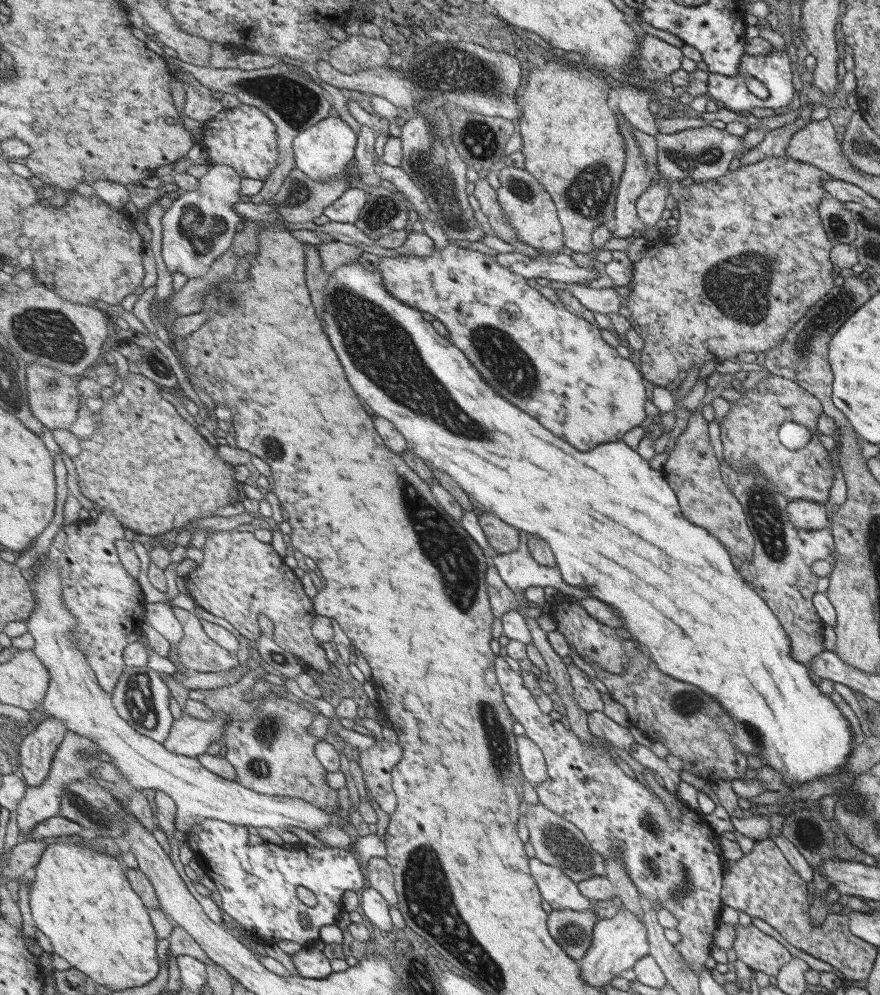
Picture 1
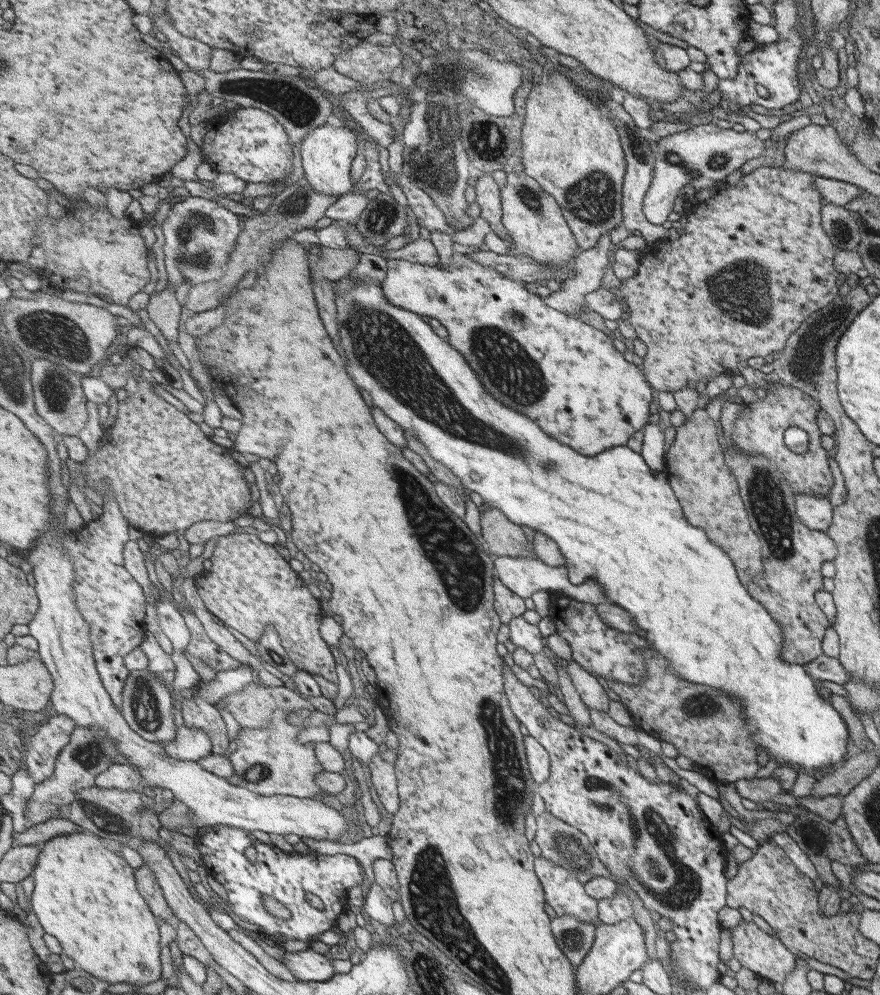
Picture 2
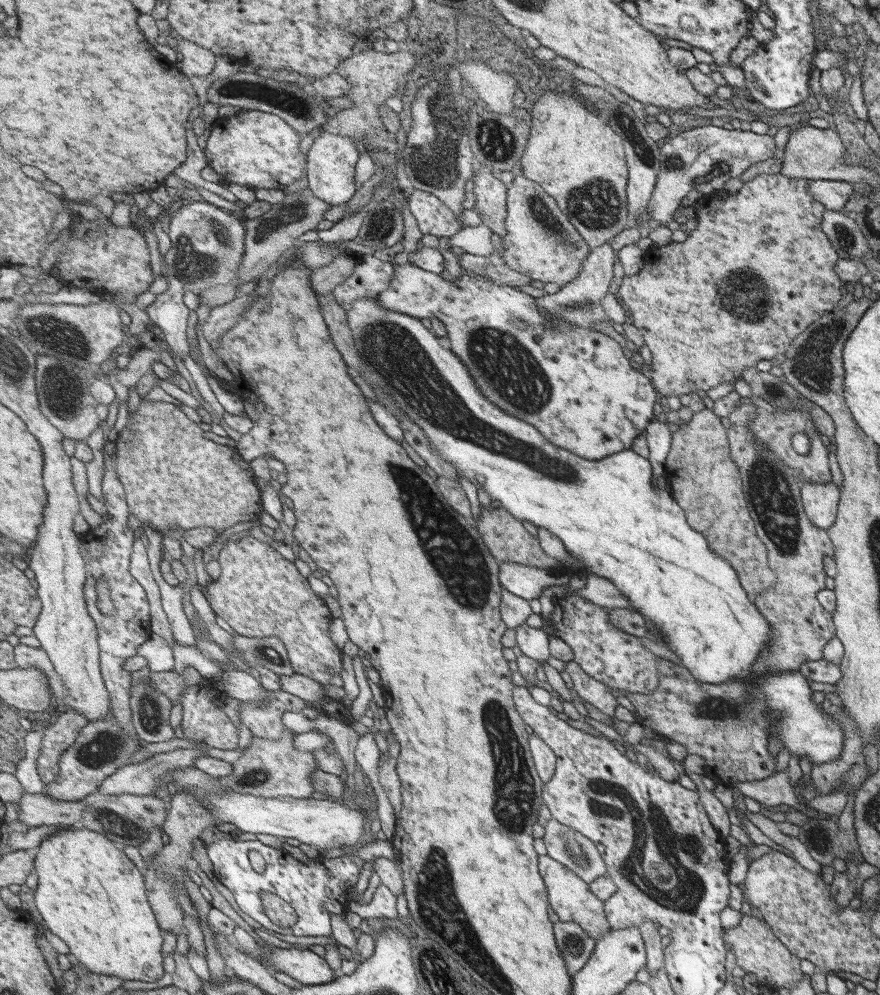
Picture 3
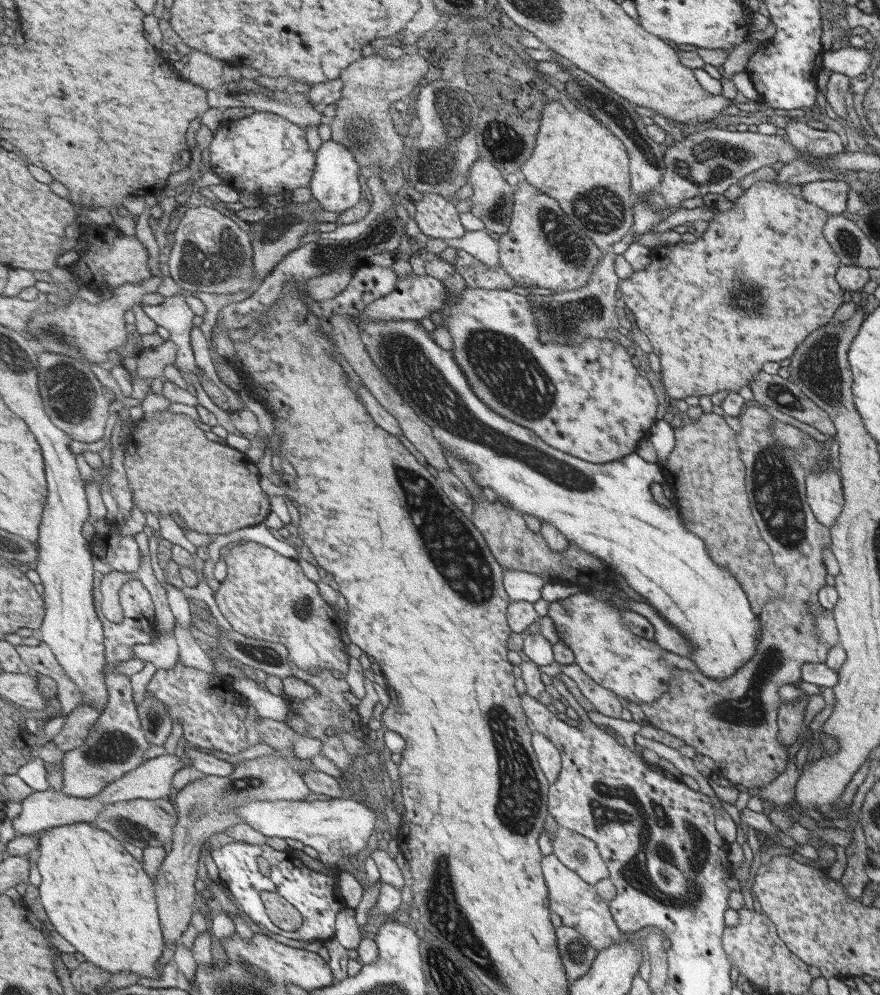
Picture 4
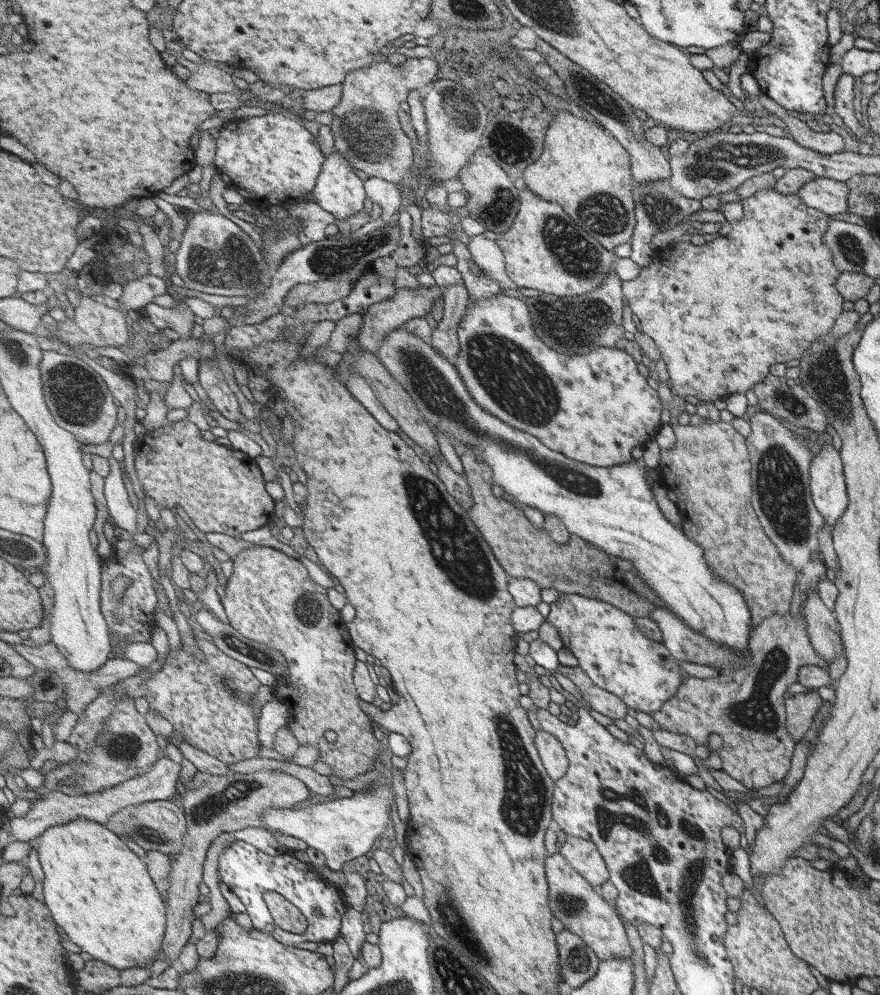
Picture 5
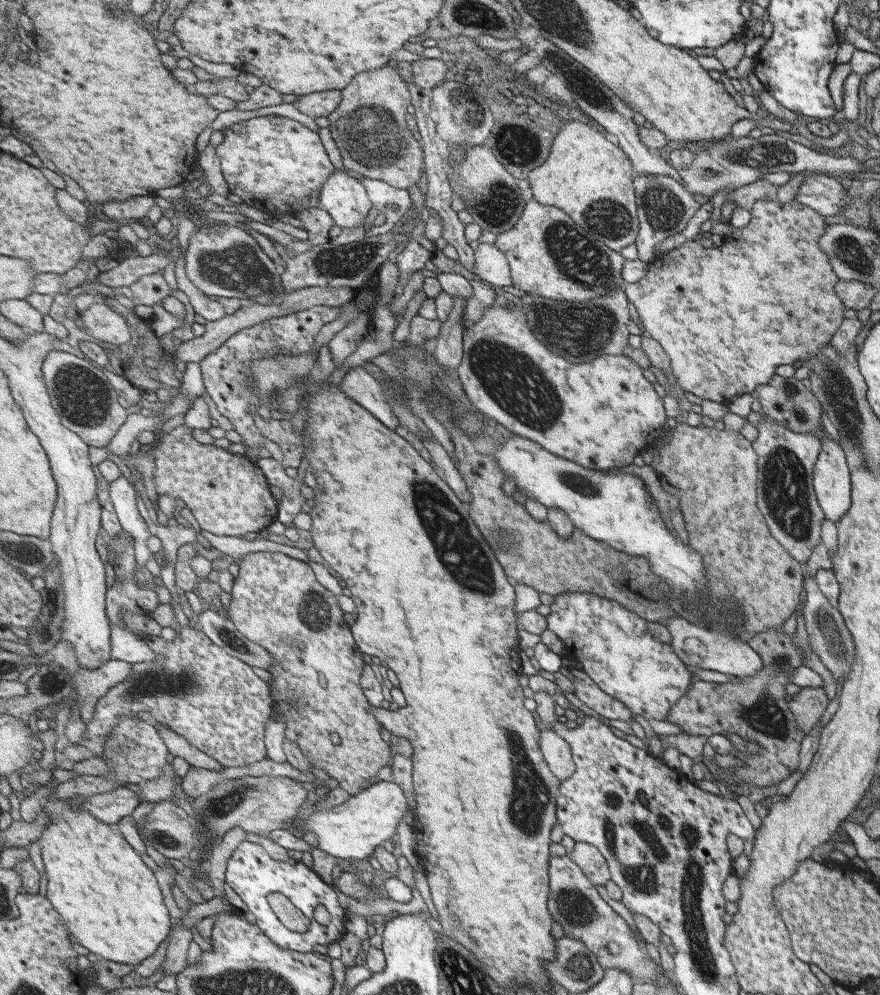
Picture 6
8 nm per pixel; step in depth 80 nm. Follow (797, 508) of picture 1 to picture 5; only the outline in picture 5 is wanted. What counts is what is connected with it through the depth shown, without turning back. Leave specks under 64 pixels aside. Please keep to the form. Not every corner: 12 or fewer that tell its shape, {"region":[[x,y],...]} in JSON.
{"region":[[821,443],[808,471],[812,503],[833,526],[848,503],[838,450]]}

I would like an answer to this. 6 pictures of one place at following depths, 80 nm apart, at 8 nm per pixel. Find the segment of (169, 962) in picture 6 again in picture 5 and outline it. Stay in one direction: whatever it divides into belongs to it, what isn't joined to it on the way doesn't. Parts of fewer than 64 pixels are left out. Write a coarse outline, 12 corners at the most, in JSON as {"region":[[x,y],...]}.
{"region":[[281,771],[209,775],[183,793],[188,832],[172,863],[163,956],[193,934],[205,861],[261,809],[308,802]]}

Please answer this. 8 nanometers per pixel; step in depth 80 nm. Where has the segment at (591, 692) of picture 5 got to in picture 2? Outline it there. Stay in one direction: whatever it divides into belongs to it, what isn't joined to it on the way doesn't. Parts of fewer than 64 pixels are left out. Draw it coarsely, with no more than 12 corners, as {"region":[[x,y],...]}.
{"region":[[570,660],[568,674],[581,702],[606,712],[609,696],[592,674]]}

